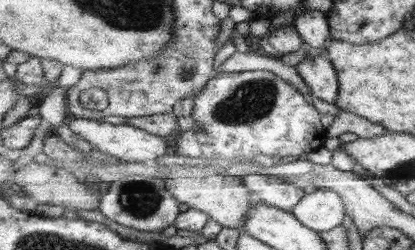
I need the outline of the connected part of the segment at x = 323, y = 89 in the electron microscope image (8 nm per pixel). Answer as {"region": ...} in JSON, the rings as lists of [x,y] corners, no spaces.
{"region":[[[319,55],[316,57],[305,57],[296,65],[299,74],[310,86],[311,94],[322,101],[335,104],[340,98],[340,82],[336,65],[332,60]]]}

